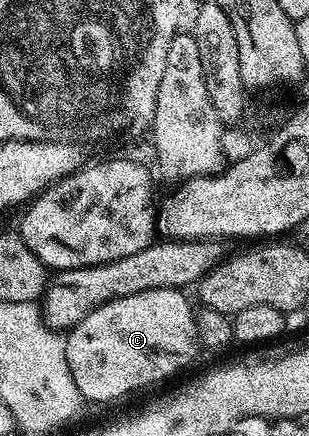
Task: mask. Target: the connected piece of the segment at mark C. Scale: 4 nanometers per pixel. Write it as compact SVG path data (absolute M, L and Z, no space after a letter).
M156 288L130 296L117 296L68 329L64 337L67 366L71 366L71 378L75 378L86 401L121 400L140 388L159 383L161 379L171 379L176 368L185 368L189 360L196 358L195 350L198 352L199 348L197 317L192 311L189 313L189 300L181 295L185 294L175 288Z

